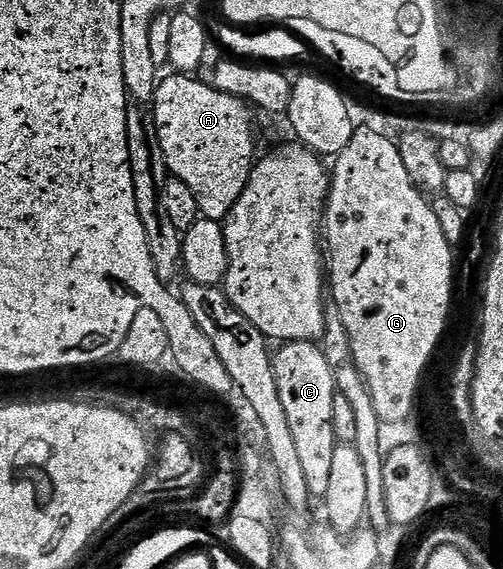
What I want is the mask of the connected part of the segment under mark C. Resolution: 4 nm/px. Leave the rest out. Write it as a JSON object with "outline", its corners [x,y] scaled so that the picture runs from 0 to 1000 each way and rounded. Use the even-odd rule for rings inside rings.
{"outline":[[[571,601],[559,613],[541,629],[557,703],[565,710],[565,724],[573,724],[573,752],[581,752],[596,817],[604,821],[604,844],[612,844],[618,870],[640,879],[660,838],[660,800],[676,780],[660,745],[660,717],[672,694],[668,668],[638,606]]]}

